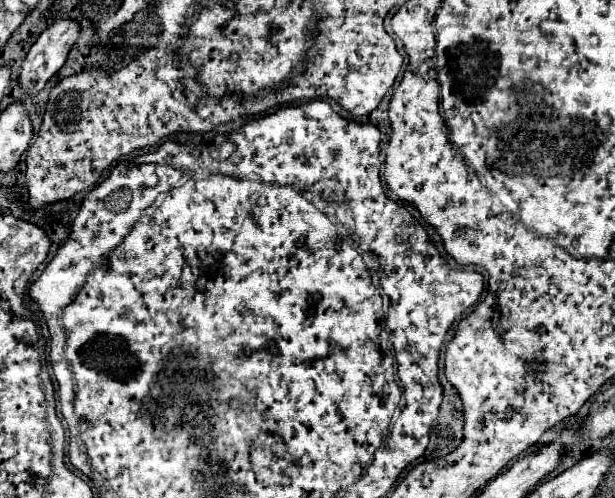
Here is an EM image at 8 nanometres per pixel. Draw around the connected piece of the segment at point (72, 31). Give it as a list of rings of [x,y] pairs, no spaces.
[[[70,19],[54,21],[30,47],[26,59],[20,65],[18,85],[36,95],[46,87],[50,77],[66,63],[68,51],[80,33],[80,25]]]

